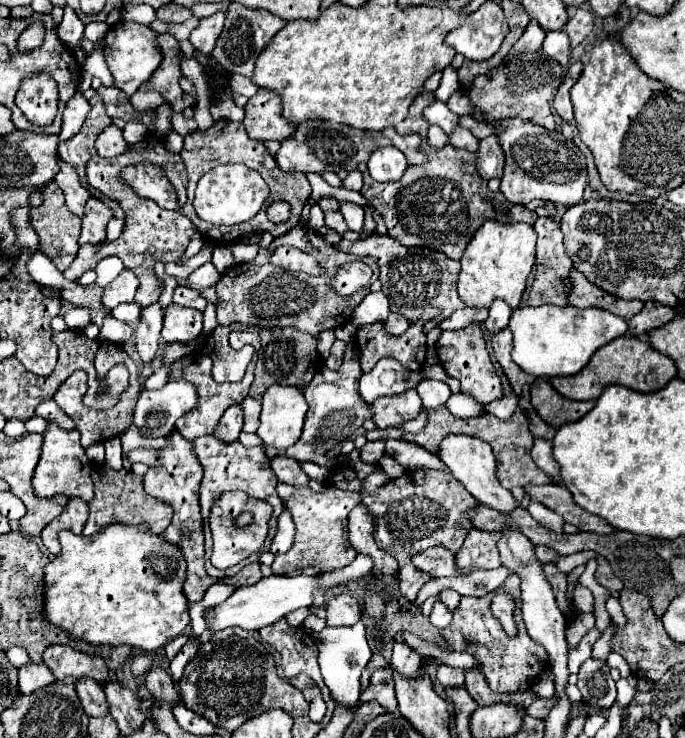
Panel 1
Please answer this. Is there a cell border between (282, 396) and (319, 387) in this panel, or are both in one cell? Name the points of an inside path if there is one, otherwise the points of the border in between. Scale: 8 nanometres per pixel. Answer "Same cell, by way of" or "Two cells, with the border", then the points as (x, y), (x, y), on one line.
Two cells, with the border (280, 452), (292, 447), (301, 438), (304, 420), (308, 411), (308, 403), (303, 390)

